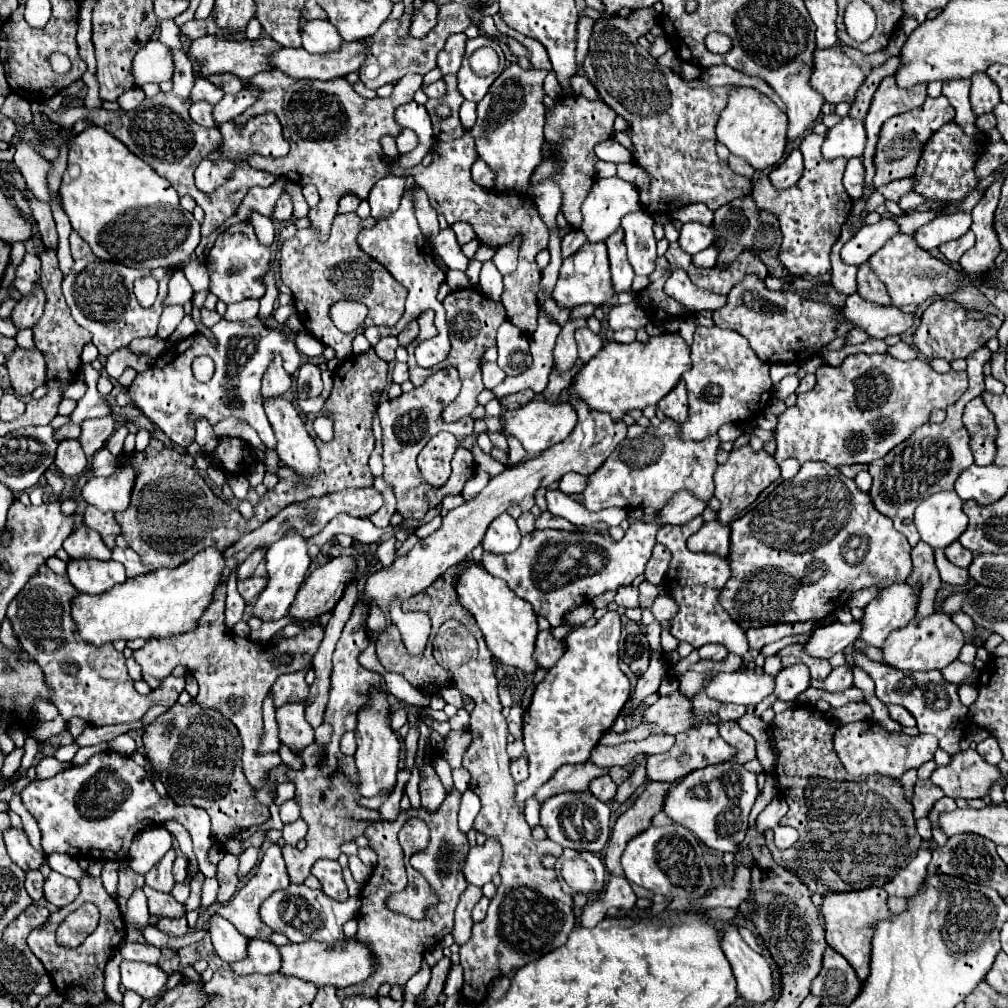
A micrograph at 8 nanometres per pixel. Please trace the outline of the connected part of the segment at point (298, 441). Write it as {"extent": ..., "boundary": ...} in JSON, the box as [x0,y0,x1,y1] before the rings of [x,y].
{"extent":[264,396,320,476],"boundary":[[[282,396],[280,400],[266,400],[264,410],[278,438],[276,452],[280,460],[302,476],[316,474],[320,462],[318,448],[306,432],[294,404]]]}

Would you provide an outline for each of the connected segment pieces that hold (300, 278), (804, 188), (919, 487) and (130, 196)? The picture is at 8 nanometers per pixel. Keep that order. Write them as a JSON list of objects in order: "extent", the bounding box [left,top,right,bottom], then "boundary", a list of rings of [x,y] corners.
[{"extent":[280,212,408,360],"boundary":[[[354,212],[338,214],[334,218],[330,238],[324,244],[320,244],[312,228],[306,228],[298,230],[298,234],[292,240],[286,240],[280,250],[280,276],[282,282],[294,294],[294,306],[298,310],[300,322],[324,346],[334,348],[340,360],[352,356],[352,340],[358,332],[344,334],[332,324],[328,310],[334,302],[354,300],[368,306],[366,322],[360,328],[364,330],[368,326],[396,326],[396,322],[404,314],[404,302],[408,296],[408,290],[402,284],[398,284],[380,262],[360,252],[360,244],[356,244],[360,228],[362,218],[358,218]]]},{"extent":[752,132,854,276],"boundary":[[[808,132],[802,138],[800,150],[804,154],[804,174],[796,182],[796,186],[788,190],[776,190],[770,184],[768,176],[760,176],[752,184],[752,200],[756,202],[756,206],[780,218],[780,228],[784,236],[780,246],[780,260],[794,276],[822,276],[830,272],[830,250],[838,240],[840,230],[848,220],[854,204],[846,188],[842,186],[846,160],[824,160],[820,154],[822,142],[824,136],[818,136],[814,132]]]},{"extent":[868,346,992,546],"boundary":[[[984,346],[966,358],[966,362],[968,362],[966,372],[968,372],[970,386],[956,404],[948,406],[948,410],[946,410],[948,414],[942,424],[926,422],[908,440],[904,440],[896,448],[892,448],[884,458],[874,460],[868,468],[870,476],[874,478],[872,488],[868,492],[874,502],[874,508],[894,522],[894,528],[900,530],[908,538],[910,546],[916,546],[920,542],[920,536],[918,536],[916,526],[912,522],[916,506],[936,492],[952,490],[958,474],[974,464],[974,458],[972,458],[972,452],[968,446],[968,432],[962,424],[962,412],[964,412],[964,406],[972,398],[976,398],[978,394],[984,392],[982,368],[990,360],[990,356],[992,356],[992,352]]]},{"extent":[60,128,200,270],"boundary":[[[86,128],[80,132],[68,154],[68,168],[62,176],[60,196],[64,212],[72,228],[90,244],[92,252],[102,260],[112,260],[136,270],[178,268],[188,262],[200,242],[200,222],[180,208],[180,198],[168,180],[160,178],[154,168],[136,158],[120,140],[110,136],[104,128]]]}]

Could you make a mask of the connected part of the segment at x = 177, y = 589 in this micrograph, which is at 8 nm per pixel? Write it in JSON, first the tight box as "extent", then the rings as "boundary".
{"extent":[70,548,224,646],"boundary":[[[206,548],[176,568],[158,568],[128,578],[124,584],[118,584],[104,594],[78,594],[70,604],[72,620],[78,634],[94,646],[114,640],[152,640],[192,632],[208,604],[212,604],[212,596],[222,582],[222,570],[224,554],[216,548]]]}

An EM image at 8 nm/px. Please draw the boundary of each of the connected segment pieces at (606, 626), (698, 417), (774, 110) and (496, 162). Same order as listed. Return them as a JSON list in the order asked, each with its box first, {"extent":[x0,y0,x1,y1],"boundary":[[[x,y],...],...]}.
[{"extent":[514,612,632,812],"boundary":[[[606,612],[604,618],[600,618],[596,622],[596,626],[592,626],[592,628],[578,626],[578,628],[570,630],[570,634],[566,636],[564,656],[556,662],[554,668],[548,670],[546,678],[536,686],[532,702],[530,702],[528,710],[524,712],[524,726],[522,726],[526,756],[528,756],[528,762],[530,762],[530,776],[524,782],[516,784],[516,790],[514,790],[514,804],[520,808],[520,812],[524,810],[526,800],[530,796],[534,796],[534,792],[544,782],[548,782],[560,766],[580,764],[580,762],[586,762],[590,758],[590,752],[598,744],[600,736],[610,730],[610,726],[616,722],[620,710],[628,702],[632,682],[618,666],[620,630],[622,630],[622,626],[620,626],[618,612]]]},{"extent":[678,326,772,440],"boundary":[[[698,326],[690,354],[692,368],[682,376],[688,388],[688,420],[678,424],[678,434],[682,440],[706,440],[708,436],[716,436],[718,428],[724,424],[746,422],[752,412],[764,412],[772,398],[770,366],[756,356],[744,336],[718,326]]]},{"extent":[716,88,786,170],"boundary":[[[738,88],[730,92],[728,106],[722,110],[716,124],[716,138],[724,144],[734,156],[746,160],[756,170],[766,170],[776,166],[786,148],[786,114],[772,104],[772,100],[758,90]]]},{"extent":[470,64,548,194],"boundary":[[[518,64],[508,66],[488,94],[478,102],[478,120],[470,128],[476,142],[478,156],[496,174],[494,190],[504,194],[526,194],[530,176],[542,162],[544,146],[544,106],[542,106],[542,82],[548,70],[524,70]]]}]

